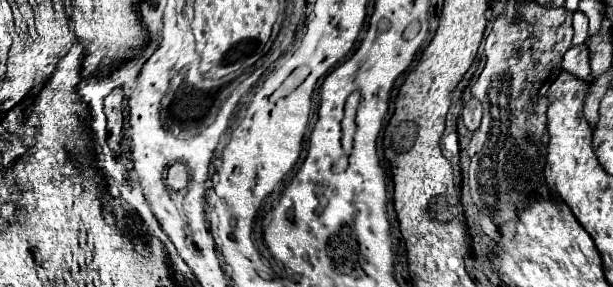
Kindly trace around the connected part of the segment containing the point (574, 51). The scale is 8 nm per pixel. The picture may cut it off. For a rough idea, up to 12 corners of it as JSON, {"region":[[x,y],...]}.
{"region":[[587,42],[571,46],[563,70],[589,80]]}

